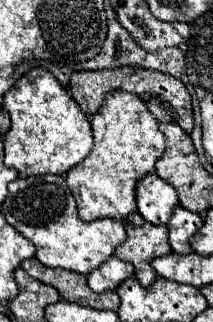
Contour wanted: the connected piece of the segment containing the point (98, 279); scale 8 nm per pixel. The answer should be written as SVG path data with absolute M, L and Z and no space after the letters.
M111 257L109 261L105 261L99 269L95 269L93 273L87 275L87 281L89 281L89 287L95 291L95 293L103 293L107 289L115 291L125 279L133 277L133 265L127 263L127 261L121 261L117 257Z

